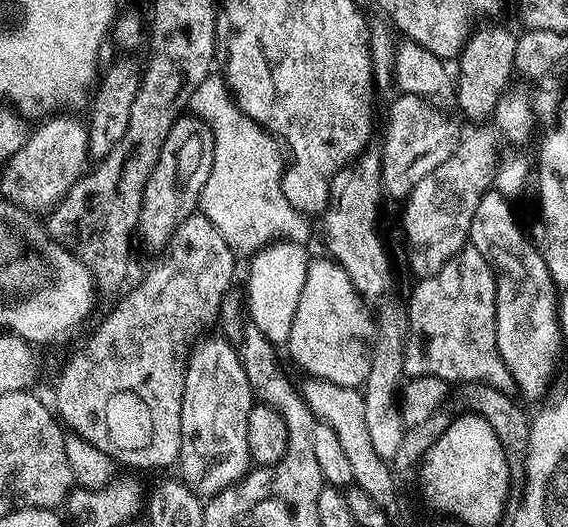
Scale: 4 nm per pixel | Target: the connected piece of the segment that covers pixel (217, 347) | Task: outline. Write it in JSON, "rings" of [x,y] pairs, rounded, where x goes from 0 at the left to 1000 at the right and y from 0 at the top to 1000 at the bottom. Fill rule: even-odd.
{"rings":[[[370,638],[356,639],[335,662],[327,681],[322,751],[319,753],[317,770],[317,865],[312,875],[312,890],[315,888],[319,896],[319,899],[315,898],[317,909],[331,917],[331,920],[345,932],[349,943],[354,945],[375,943],[384,937],[386,932],[398,930],[401,922],[412,922],[414,917],[424,913],[424,909],[438,898],[442,890],[442,871],[438,865],[438,844],[435,843],[435,797],[442,789],[449,769],[449,750],[442,729],[435,721],[435,706],[431,704],[431,693],[428,693],[423,683],[419,658],[408,657],[405,649],[387,638],[377,638],[377,641],[368,639]]]}

